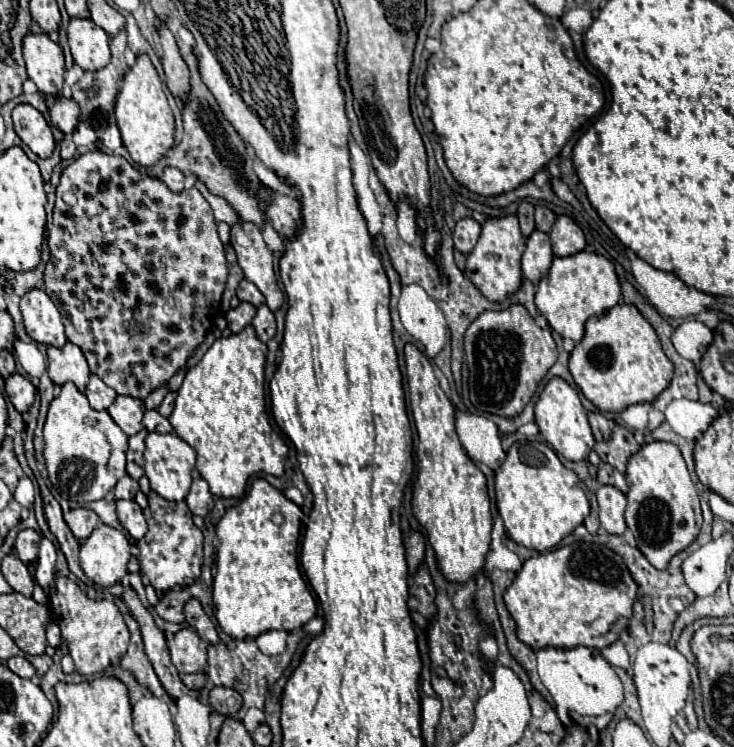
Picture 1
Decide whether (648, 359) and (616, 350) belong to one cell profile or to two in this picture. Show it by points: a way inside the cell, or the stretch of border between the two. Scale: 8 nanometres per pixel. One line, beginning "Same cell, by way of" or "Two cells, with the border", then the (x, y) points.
Same cell, by way of (633, 351)

